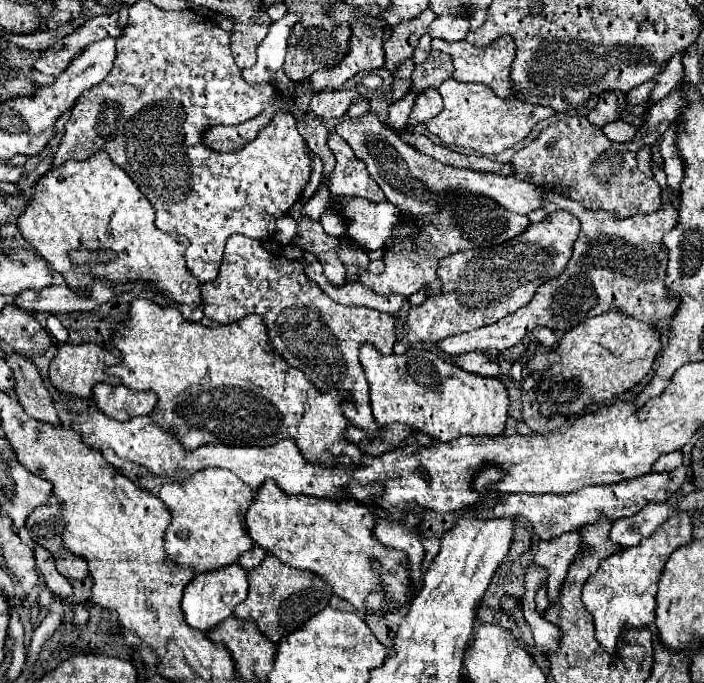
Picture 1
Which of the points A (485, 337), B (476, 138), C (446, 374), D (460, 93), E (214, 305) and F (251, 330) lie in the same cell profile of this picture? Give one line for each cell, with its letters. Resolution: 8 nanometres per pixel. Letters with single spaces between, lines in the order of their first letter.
A
B D
C
E
F

